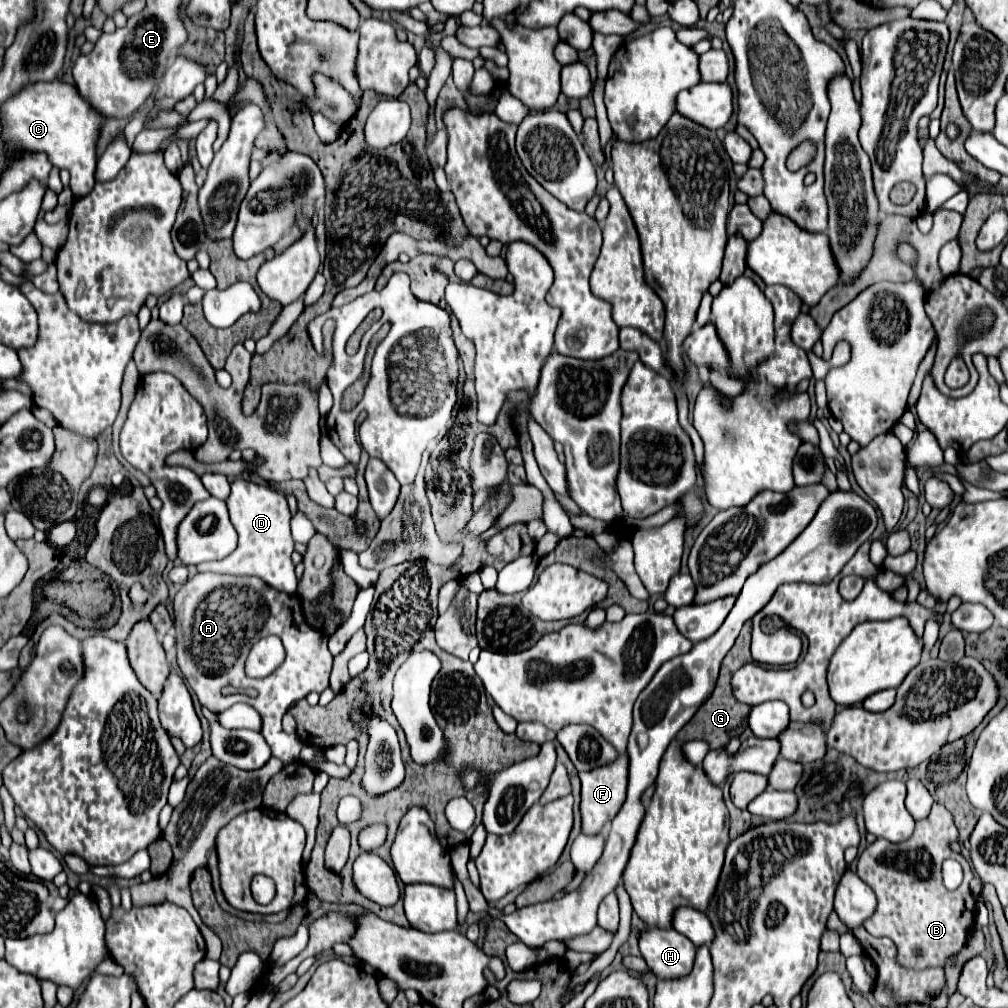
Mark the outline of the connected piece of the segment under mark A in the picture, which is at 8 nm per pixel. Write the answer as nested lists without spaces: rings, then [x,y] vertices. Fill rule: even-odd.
[[[195,574],[175,596],[175,630],[177,630],[177,664],[187,684],[197,694],[203,708],[219,714],[237,702],[247,702],[259,710],[263,718],[261,734],[269,742],[273,756],[285,764],[299,760],[303,742],[297,735],[281,730],[281,718],[311,690],[323,692],[329,684],[333,656],[327,648],[327,636],[321,636],[303,618],[297,596],[287,596],[269,588],[261,578],[227,576],[227,574]],[[275,634],[283,640],[287,658],[269,678],[247,678],[243,672],[249,650],[261,638]],[[221,688],[255,688],[257,698],[243,694],[223,696]]]

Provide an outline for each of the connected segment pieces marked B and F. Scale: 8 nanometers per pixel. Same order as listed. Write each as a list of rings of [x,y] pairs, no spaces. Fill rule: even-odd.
[[[933,804],[929,818],[917,822],[915,834],[909,840],[905,840],[901,844],[889,844],[889,840],[877,838],[873,844],[869,844],[865,848],[865,852],[857,860],[857,876],[877,892],[877,900],[879,900],[877,912],[869,918],[869,924],[865,924],[865,928],[873,936],[887,936],[895,942],[895,946],[897,946],[897,964],[901,964],[903,968],[911,968],[911,970],[943,968],[949,958],[953,958],[961,952],[961,948],[965,946],[965,942],[969,938],[969,932],[975,924],[977,910],[975,910],[973,892],[969,888],[969,882],[973,880],[975,870],[969,864],[969,860],[965,860],[961,854],[951,850],[951,842],[959,842],[959,832],[957,832],[957,826],[953,822],[953,816],[945,806]],[[947,858],[955,858],[963,866],[963,872],[965,872],[965,880],[963,880],[961,888],[955,890],[955,892],[949,892],[943,886],[941,864]],[[917,948],[921,950],[919,956],[915,956]]]
[[[619,756],[617,762],[607,768],[595,768],[593,772],[579,772],[581,778],[581,830],[587,836],[601,832],[607,820],[613,820],[625,802],[627,790],[627,756]]]

